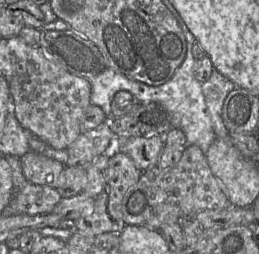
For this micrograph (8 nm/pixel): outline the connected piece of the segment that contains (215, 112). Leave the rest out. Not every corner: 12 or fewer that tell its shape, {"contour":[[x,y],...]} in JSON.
{"contour":[[216,69],[201,85],[216,137],[223,122],[227,95],[239,86]]}

